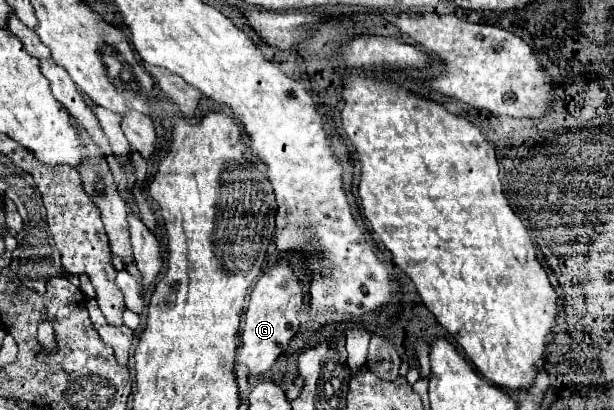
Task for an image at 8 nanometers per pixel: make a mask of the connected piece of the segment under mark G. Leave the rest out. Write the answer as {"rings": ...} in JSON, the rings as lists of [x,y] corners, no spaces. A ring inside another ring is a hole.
{"rings":[[[280,262],[266,274],[262,274],[262,278],[256,282],[250,294],[250,302],[246,308],[240,348],[234,362],[234,374],[240,370],[236,368],[236,364],[246,366],[246,372],[250,376],[268,372],[276,362],[276,358],[288,348],[288,342],[298,332],[302,306],[304,306],[304,284],[300,284],[300,280],[292,274],[286,262]]]}

